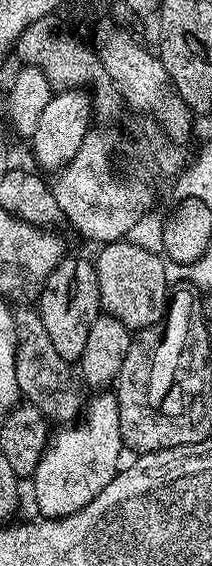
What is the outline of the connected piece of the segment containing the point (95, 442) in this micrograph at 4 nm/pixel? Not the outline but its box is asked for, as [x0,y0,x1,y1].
[31,393,123,519]

